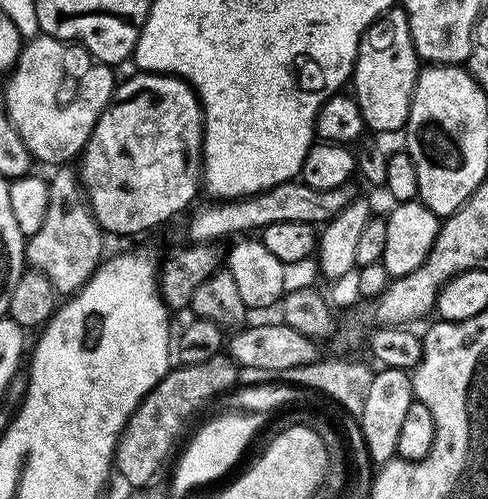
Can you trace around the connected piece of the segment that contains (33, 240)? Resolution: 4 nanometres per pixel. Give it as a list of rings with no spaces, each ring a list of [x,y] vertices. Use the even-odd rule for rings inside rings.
[[[60,166],[53,172],[56,173],[47,177],[46,218],[42,218],[42,226],[38,226],[36,233],[27,237],[24,258],[29,269],[44,275],[54,292],[67,298],[96,272],[105,255],[106,233],[94,218],[88,197],[84,195],[84,187],[80,185],[77,169]]]

